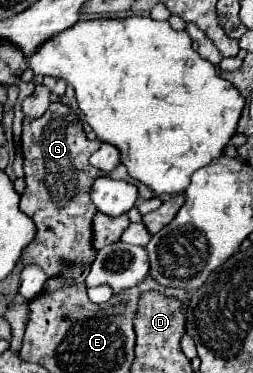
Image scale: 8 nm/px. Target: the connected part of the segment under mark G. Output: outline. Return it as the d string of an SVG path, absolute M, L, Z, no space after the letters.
M50 103L48 111L38 119L24 119L22 123L22 155L24 155L24 173L26 173L26 189L20 197L20 209L34 219L36 223L36 239L34 243L24 251L22 263L24 265L38 265L46 277L60 277L60 273L68 265L86 265L90 267L96 257L96 249L92 245L94 231L92 231L92 217L98 213L98 209L90 201L90 187L94 179L100 175L98 169L90 167L88 159L90 155L100 147L100 141L88 141L82 123L78 121L76 113L60 103Z

